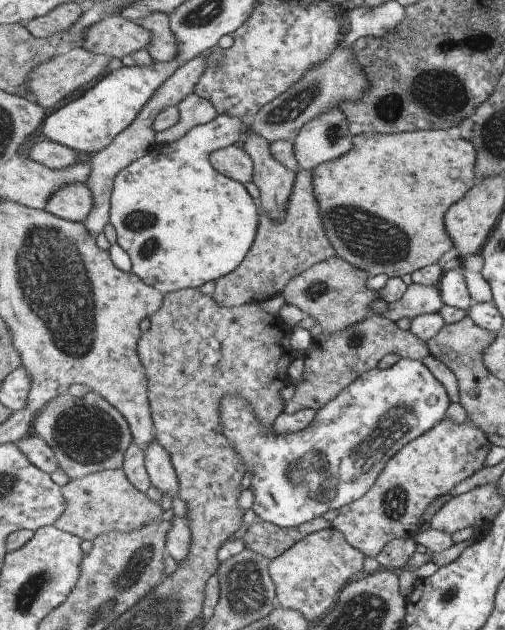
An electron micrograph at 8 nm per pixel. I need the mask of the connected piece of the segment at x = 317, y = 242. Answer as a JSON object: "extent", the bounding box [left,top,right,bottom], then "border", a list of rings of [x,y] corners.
{"extent":[211,170,336,307],"border":[[[308,170],[297,173],[295,189],[287,207],[287,219],[283,216],[273,220],[265,214],[260,217],[255,245],[240,267],[215,281],[215,291],[211,296],[222,307],[243,306],[278,297],[293,277],[336,256],[336,250],[323,226],[321,206],[314,193],[313,173]]]}

